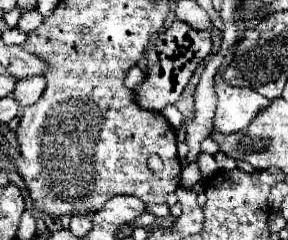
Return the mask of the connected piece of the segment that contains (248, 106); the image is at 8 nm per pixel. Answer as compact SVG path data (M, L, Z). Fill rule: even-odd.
M222 68L216 72L216 94L218 94L218 108L214 116L214 128L222 134L232 134L246 128L252 118L270 104L264 96L254 90L232 88L228 82L222 80Z

